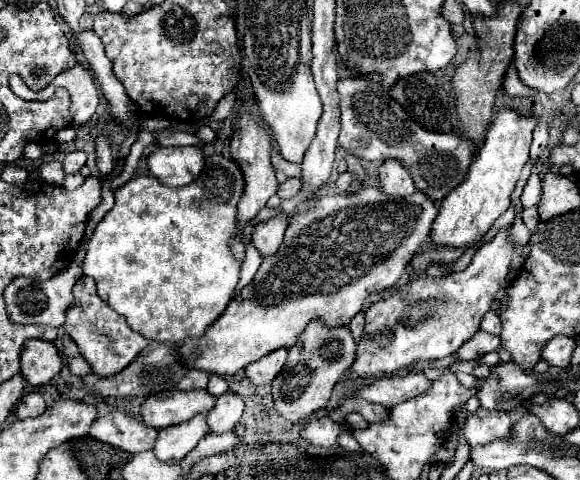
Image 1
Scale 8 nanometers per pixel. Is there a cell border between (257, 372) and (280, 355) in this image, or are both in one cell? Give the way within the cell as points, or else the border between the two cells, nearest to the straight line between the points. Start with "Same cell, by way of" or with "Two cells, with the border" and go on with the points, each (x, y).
Same cell, by way of (267, 366)

